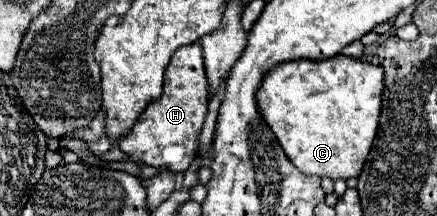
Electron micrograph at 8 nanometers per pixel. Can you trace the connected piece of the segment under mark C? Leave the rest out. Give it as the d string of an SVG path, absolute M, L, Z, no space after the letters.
M337 54L327 60L293 60L283 62L265 74L265 80L261 80L261 86L257 90L257 106L259 114L269 124L287 158L301 172L321 178L327 176L331 180L347 180L359 176L375 140L375 130L381 114L381 88L381 66L373 66L357 58Z

